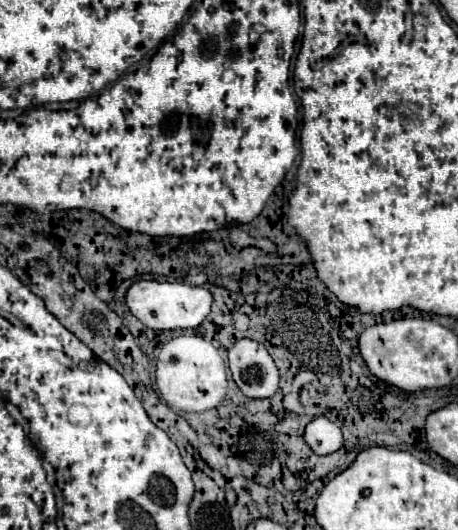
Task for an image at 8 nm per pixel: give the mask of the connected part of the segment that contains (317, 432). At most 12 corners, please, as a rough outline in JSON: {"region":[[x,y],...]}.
{"region":[[316,417],[306,425],[304,441],[316,455],[342,447],[334,421]]}

